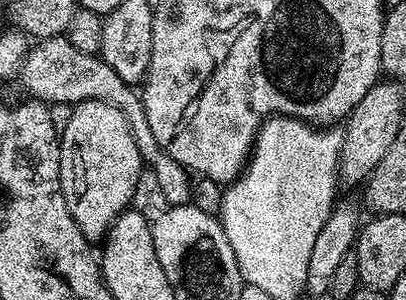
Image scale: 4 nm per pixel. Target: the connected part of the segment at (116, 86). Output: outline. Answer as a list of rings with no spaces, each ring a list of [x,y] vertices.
[[[66,36],[44,37],[28,48],[27,56],[23,58],[23,64],[19,66],[17,81],[23,84],[23,89],[27,92],[24,94],[28,98],[50,103],[52,106],[69,105],[74,107],[79,102],[88,100],[87,89],[95,89],[94,96],[96,98],[108,101],[110,105],[115,105],[125,115],[125,119],[129,123],[129,131],[133,135],[133,143],[137,143],[137,151],[143,156],[144,166],[149,170],[149,173],[155,176],[155,185],[159,188],[160,195],[167,200],[166,204],[168,206],[185,205],[192,200],[190,181],[192,178],[189,176],[188,170],[184,169],[181,163],[177,163],[177,159],[173,159],[168,153],[164,153],[163,148],[155,142],[153,131],[149,131],[149,123],[145,119],[140,94],[132,86],[127,85],[125,79],[121,79],[121,75],[117,75],[117,71],[113,71],[113,67],[109,67],[109,63],[105,63],[102,57],[94,53],[77,51],[77,47],[73,47],[73,43],[67,40]]]

